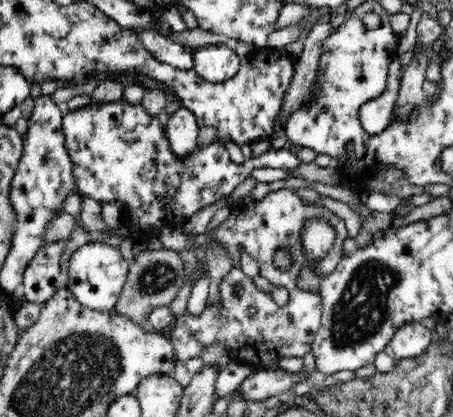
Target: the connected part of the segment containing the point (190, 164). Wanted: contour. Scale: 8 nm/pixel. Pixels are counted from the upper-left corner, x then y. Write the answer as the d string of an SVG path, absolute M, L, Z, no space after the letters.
M123 99L112 102L89 102L78 109L64 113L62 122L64 122L66 152L74 162L72 178L76 184L76 193L95 199L100 204L121 202L125 214L122 225L130 230L130 237L138 240L158 239L162 227L172 223L184 223L202 207L232 193L242 181L248 179L254 168L294 170L302 165L302 160L289 147L279 150L269 149L240 165L232 161L227 146L218 141L202 148L196 145L192 157L180 159L170 149L170 142L158 118L152 117L146 111L146 104L128 105Z

